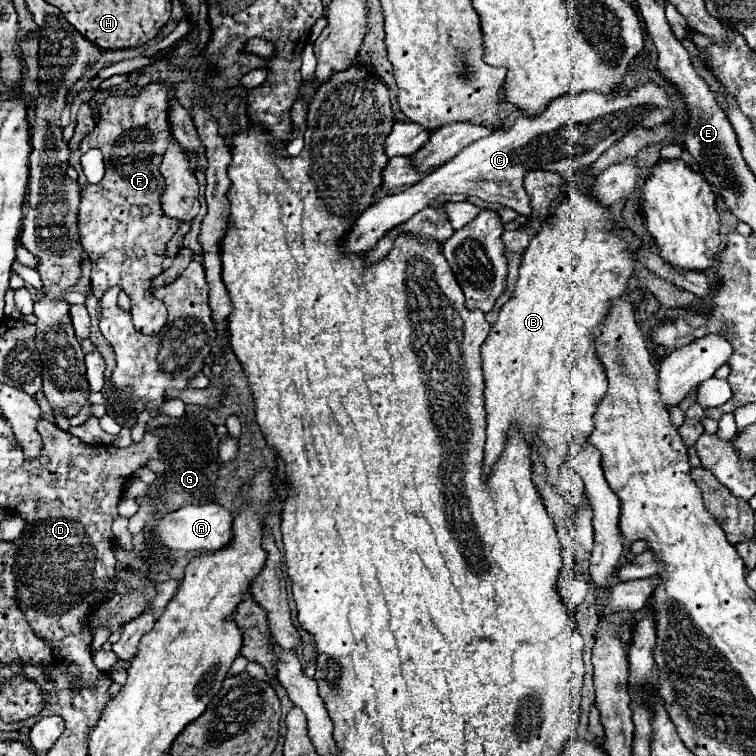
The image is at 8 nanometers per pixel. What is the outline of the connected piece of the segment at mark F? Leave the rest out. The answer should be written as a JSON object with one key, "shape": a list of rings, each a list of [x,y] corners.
{"shape":[[[150,84],[138,98],[128,96],[110,96],[100,106],[100,124],[82,140],[80,154],[88,152],[90,148],[98,148],[104,154],[106,174],[98,184],[90,184],[82,176],[80,160],[74,156],[70,164],[78,170],[78,184],[82,186],[80,192],[80,212],[78,212],[78,228],[80,228],[80,240],[84,250],[88,252],[88,258],[92,260],[92,292],[96,298],[100,298],[108,288],[122,286],[124,292],[130,296],[134,326],[140,328],[144,334],[158,334],[162,326],[166,324],[168,313],[164,304],[154,296],[146,296],[146,290],[150,286],[150,280],[162,272],[162,262],[166,258],[166,244],[172,240],[176,230],[180,228],[178,220],[172,220],[170,216],[164,216],[162,208],[156,208],[156,202],[160,202],[160,162],[156,156],[162,156],[166,152],[168,142],[172,140],[170,128],[168,128],[168,106],[170,106],[170,94],[164,84]]]}

